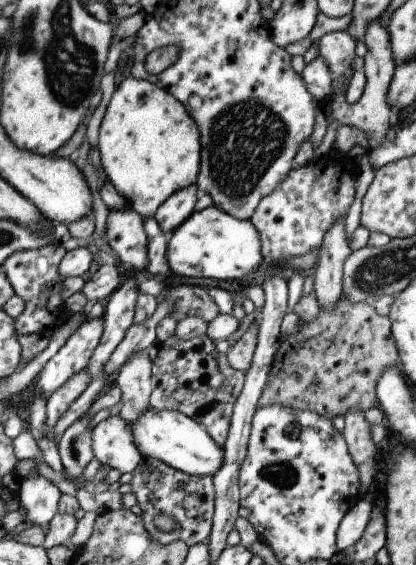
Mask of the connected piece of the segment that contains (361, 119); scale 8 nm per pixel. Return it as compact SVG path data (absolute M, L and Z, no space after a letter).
M379 18L371 21L365 29L367 31L365 31L362 41L367 47L367 53L364 56L365 65L363 65L366 87L363 96L357 103L348 105L342 101L340 96L333 95L331 98L331 118L337 119L340 125L361 129L367 135L369 144L366 149L368 152L371 149L375 149L375 147L379 147L385 141L386 133L389 131L390 107L387 105L386 96L394 77L396 65L391 55L389 35L386 28L379 23Z

